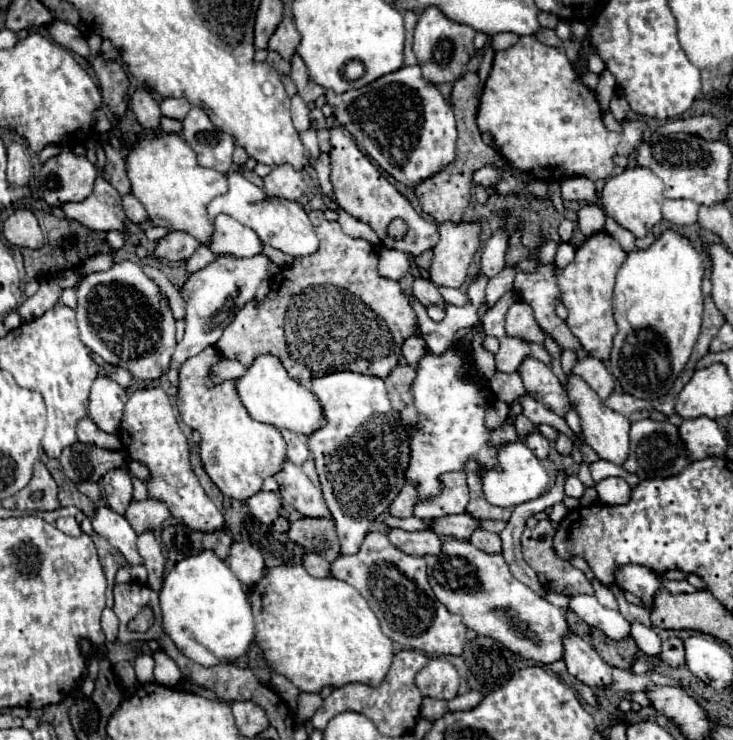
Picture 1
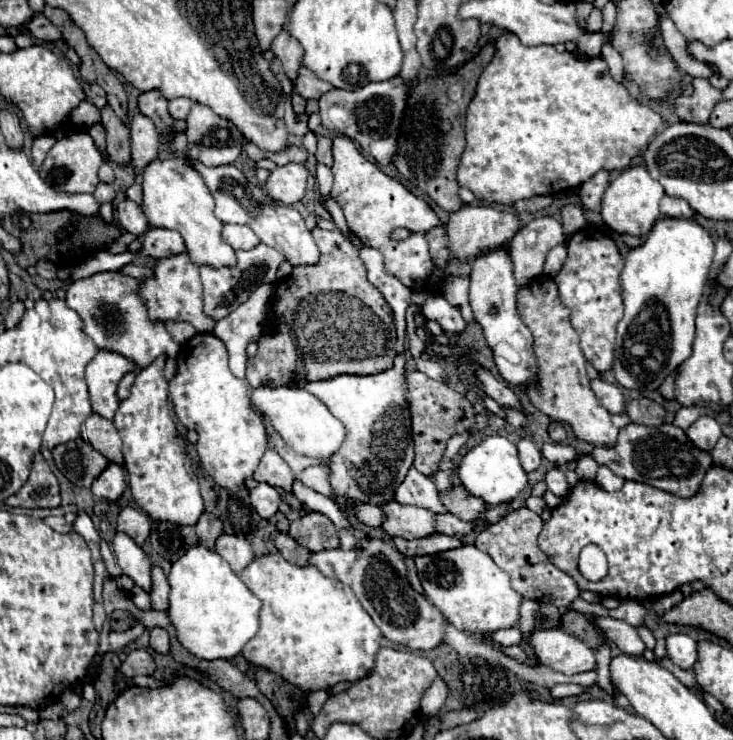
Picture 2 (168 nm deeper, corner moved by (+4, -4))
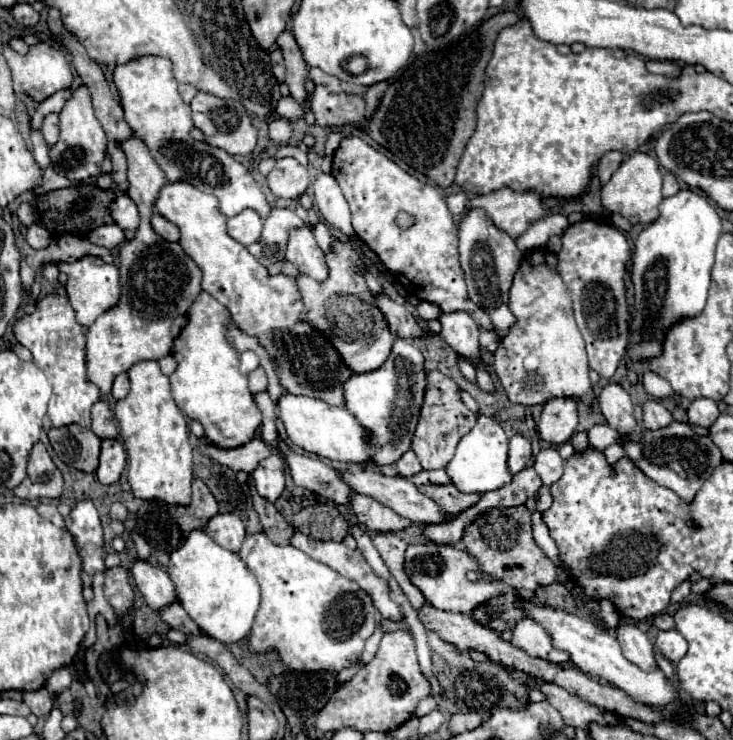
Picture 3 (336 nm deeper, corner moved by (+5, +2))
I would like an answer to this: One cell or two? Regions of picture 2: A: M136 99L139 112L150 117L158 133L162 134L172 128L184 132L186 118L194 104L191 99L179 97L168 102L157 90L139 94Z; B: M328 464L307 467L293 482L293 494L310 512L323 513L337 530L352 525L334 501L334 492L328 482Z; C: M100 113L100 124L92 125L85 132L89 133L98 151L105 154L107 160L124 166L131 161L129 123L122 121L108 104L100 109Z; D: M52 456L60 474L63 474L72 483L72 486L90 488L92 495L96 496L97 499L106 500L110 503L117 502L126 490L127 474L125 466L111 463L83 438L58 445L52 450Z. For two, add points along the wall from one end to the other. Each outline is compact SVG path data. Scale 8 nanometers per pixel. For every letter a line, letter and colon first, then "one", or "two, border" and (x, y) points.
A: two, border (168, 102), (167, 109), (170, 115), (173, 118), (185, 120)
B: two, border (298, 480), (304, 485), (333, 498)
C: two, border (100, 124), (105, 134), (105, 153)
D: two, border (109, 461), (92, 482), (90, 488)

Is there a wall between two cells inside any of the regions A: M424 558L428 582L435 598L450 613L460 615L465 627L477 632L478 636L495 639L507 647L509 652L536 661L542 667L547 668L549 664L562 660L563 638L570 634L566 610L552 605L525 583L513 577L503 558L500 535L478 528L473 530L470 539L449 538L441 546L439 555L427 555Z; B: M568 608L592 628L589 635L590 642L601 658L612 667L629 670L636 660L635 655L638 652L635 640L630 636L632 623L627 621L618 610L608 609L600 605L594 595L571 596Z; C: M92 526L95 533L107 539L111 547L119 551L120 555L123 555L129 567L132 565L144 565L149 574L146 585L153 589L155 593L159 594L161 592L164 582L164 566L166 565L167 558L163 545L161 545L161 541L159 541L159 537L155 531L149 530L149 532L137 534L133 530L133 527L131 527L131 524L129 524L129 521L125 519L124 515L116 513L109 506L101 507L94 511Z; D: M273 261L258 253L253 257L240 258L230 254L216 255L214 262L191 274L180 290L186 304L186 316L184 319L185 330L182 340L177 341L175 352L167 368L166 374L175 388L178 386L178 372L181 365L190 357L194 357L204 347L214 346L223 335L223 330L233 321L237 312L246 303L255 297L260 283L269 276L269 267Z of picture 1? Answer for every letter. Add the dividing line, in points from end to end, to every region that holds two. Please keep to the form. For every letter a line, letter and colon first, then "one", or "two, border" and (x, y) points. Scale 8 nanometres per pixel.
A: two, border (467, 540), (487, 553), (501, 553)
B: two, border (591, 627), (595, 626), (608, 638), (616, 640), (630, 636)
C: two, border (139, 534), (136, 545), (144, 564)
D: one

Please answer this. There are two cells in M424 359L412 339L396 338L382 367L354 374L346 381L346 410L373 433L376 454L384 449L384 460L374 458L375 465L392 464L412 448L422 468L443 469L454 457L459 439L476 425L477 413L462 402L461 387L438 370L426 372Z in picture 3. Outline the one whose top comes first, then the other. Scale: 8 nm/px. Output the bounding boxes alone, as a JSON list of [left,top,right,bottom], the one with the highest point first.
[[344,338,427,465],[411,370,478,470]]

